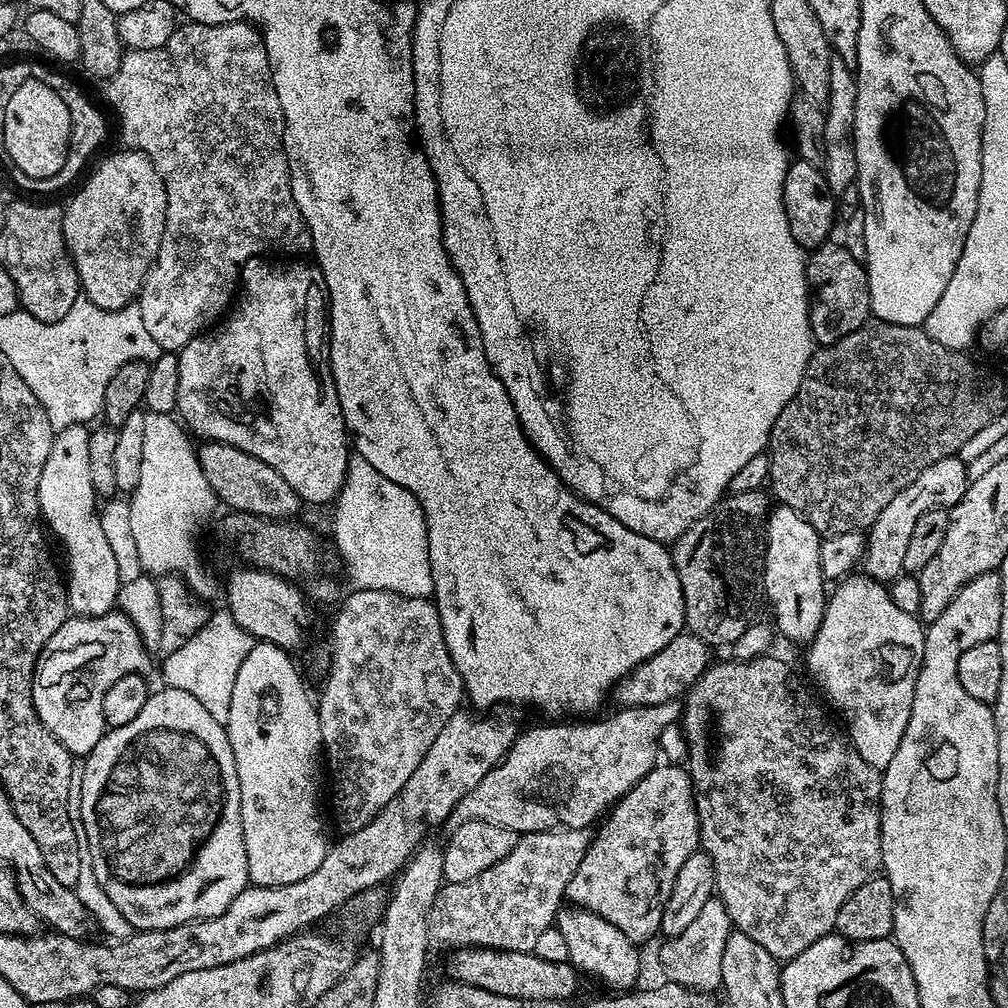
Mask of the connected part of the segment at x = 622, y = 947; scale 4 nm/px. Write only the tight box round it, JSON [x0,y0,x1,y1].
[554,906,640,990]

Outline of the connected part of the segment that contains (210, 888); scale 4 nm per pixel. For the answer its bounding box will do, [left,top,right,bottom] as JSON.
[79,686,249,929]

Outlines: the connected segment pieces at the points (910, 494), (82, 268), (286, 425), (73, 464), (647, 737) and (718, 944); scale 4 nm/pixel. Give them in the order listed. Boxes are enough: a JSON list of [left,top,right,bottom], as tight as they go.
[[862,455,970,582],[63,150,166,308],[176,255,350,505],[38,424,122,616],[442,698,684,835],[660,898,734,993]]

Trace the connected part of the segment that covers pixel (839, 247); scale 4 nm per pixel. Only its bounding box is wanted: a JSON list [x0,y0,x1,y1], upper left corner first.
[806,242,872,345]

